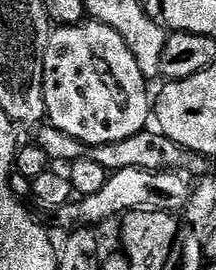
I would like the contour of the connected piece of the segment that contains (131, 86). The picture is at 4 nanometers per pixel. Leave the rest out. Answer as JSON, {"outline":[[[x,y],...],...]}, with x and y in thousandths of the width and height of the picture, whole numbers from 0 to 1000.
{"outline":[[[384,81],[370,89],[315,89],[269,96],[231,122],[231,152],[213,174],[204,200],[204,378],[213,381],[213,422],[227,456],[245,470],[292,485],[296,496],[324,500],[343,515],[361,515],[398,537],[440,541],[454,533],[500,533],[569,526],[583,511],[611,511],[634,489],[667,485],[704,444],[704,341],[676,330],[685,289],[648,259],[648,244],[630,230],[630,215],[611,200],[611,185],[583,167],[583,148],[519,96],[495,89],[458,89],[449,81]]]}

